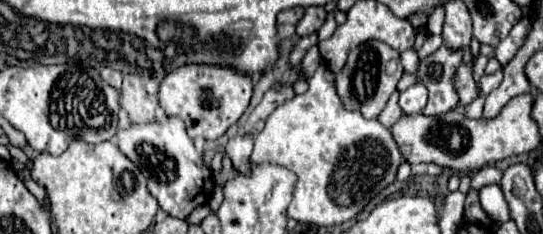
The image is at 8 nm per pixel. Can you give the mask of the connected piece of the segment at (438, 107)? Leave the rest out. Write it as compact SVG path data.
M439 47L429 57L421 59L415 73L403 73L397 89L405 91L415 83L421 83L429 89L429 103L423 109L423 115L439 115L455 109L455 89L453 77L459 67L463 53L455 53L447 47Z

